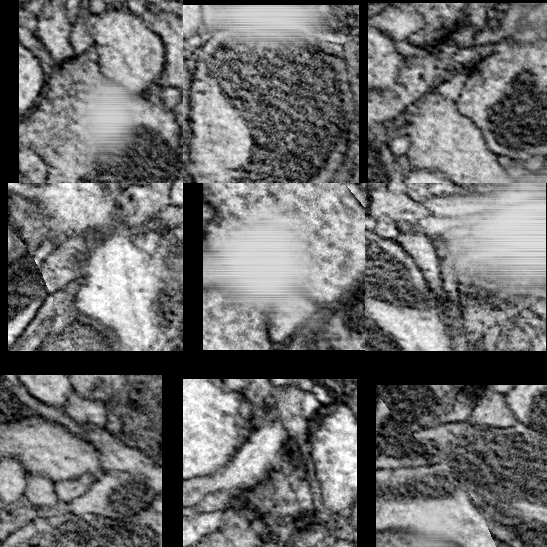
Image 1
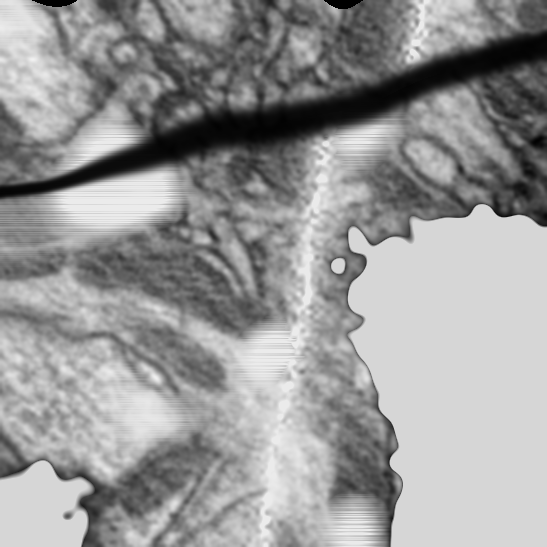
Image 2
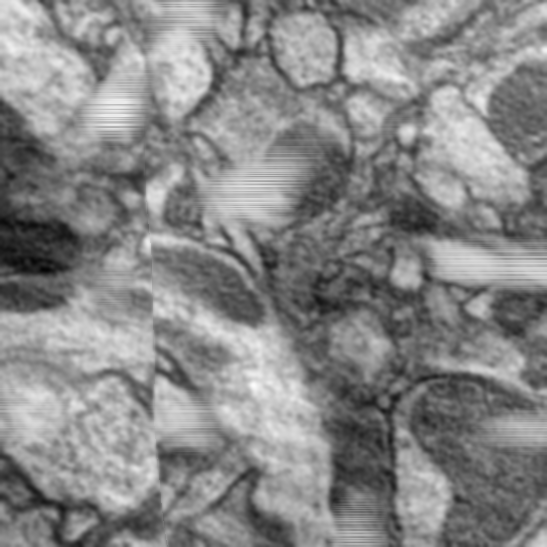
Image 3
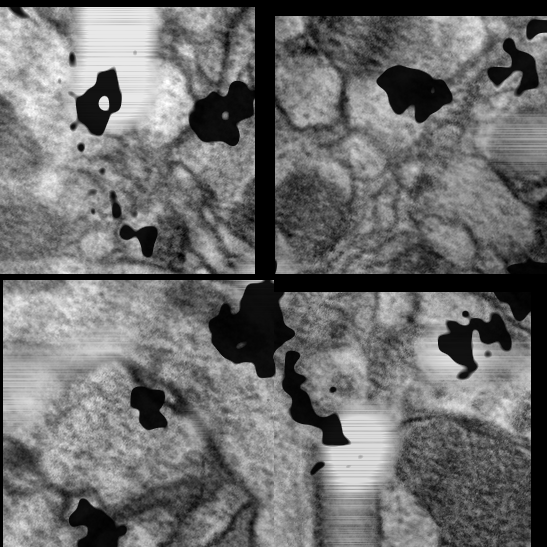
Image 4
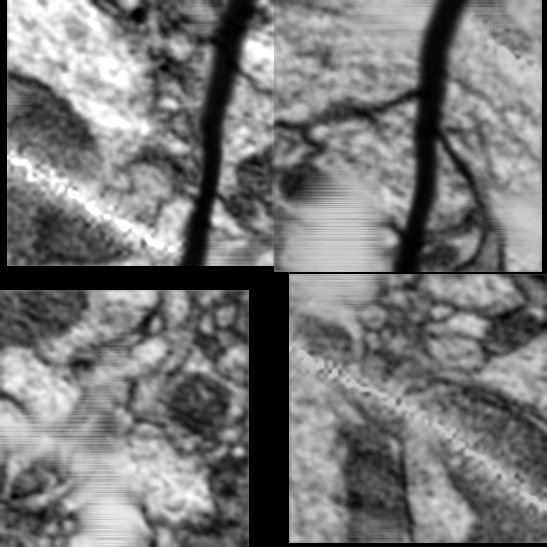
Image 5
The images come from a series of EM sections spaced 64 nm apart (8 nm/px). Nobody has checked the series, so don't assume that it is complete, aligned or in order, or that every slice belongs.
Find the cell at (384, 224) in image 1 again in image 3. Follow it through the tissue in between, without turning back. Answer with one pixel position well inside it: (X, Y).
(220, 240)

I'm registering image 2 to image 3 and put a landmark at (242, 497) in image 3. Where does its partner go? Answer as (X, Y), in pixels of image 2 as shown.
(240, 521)

